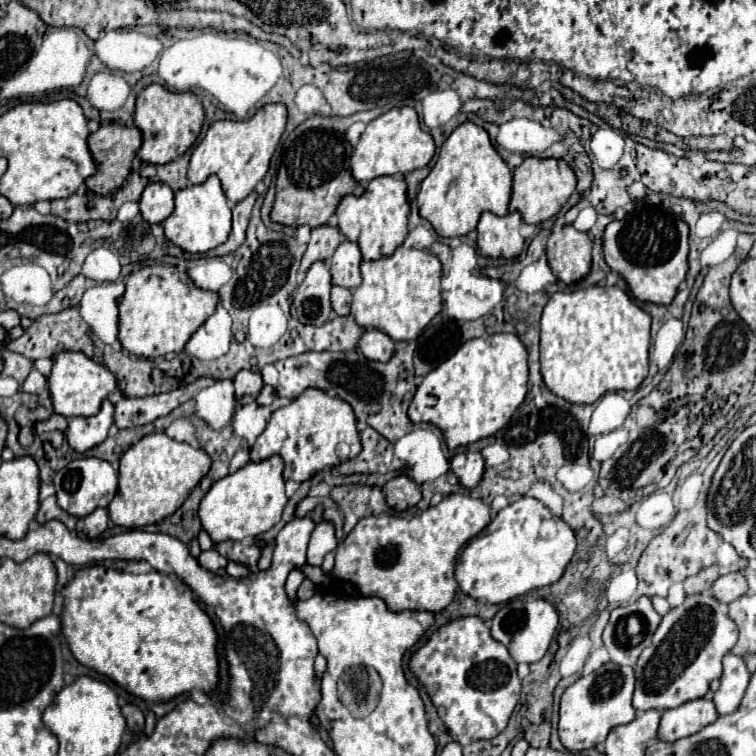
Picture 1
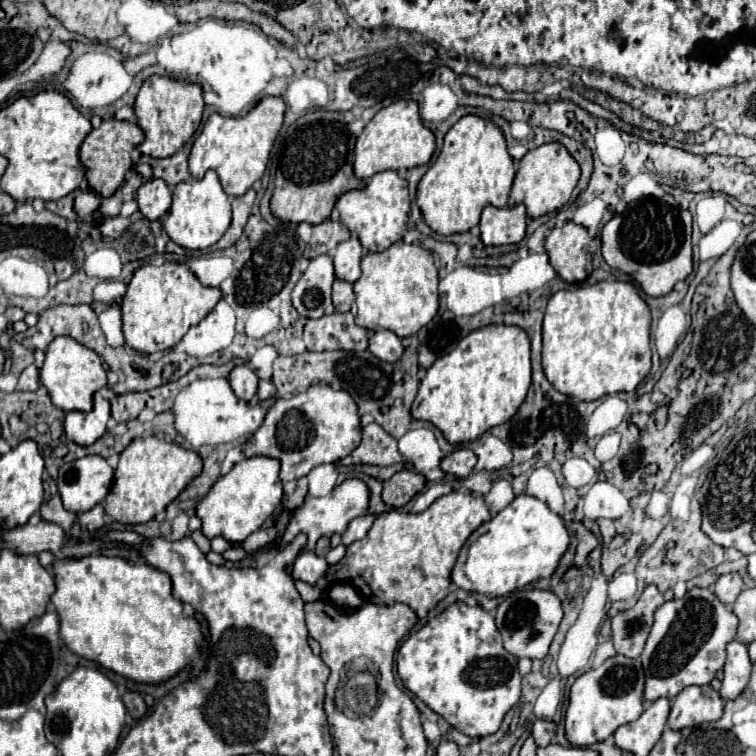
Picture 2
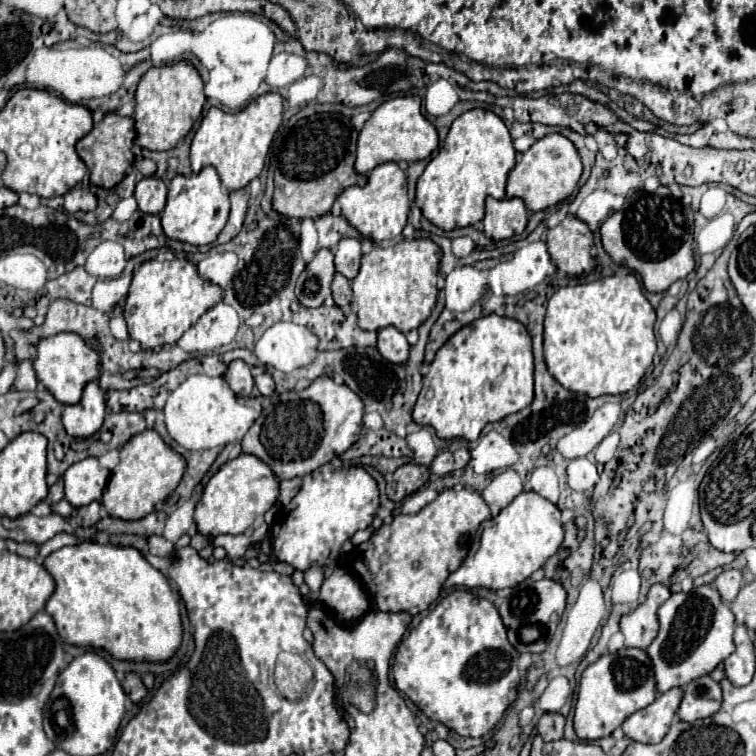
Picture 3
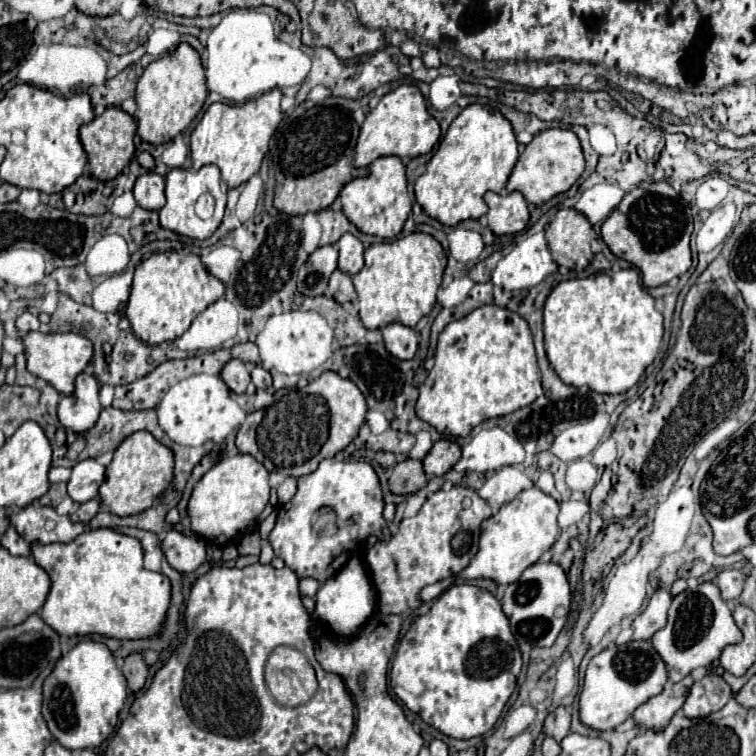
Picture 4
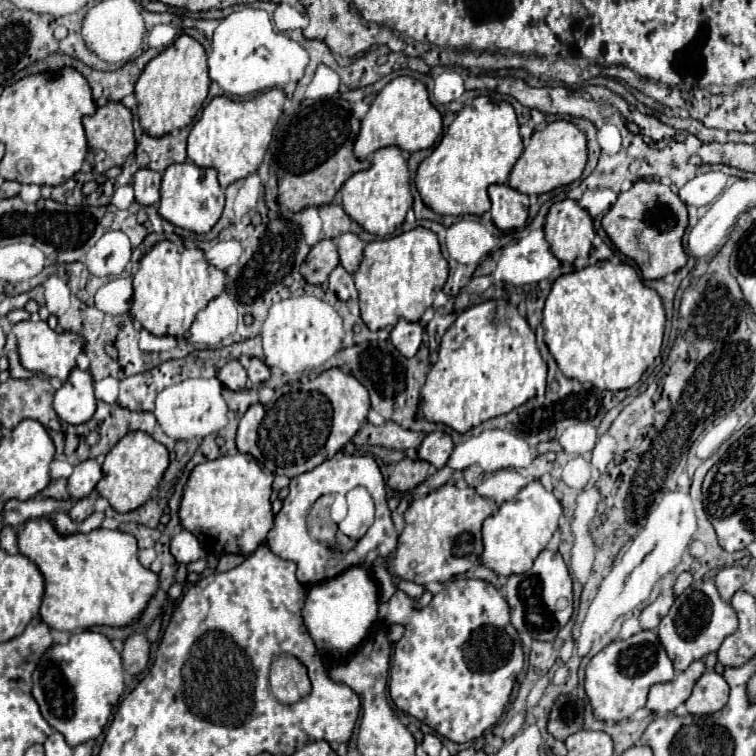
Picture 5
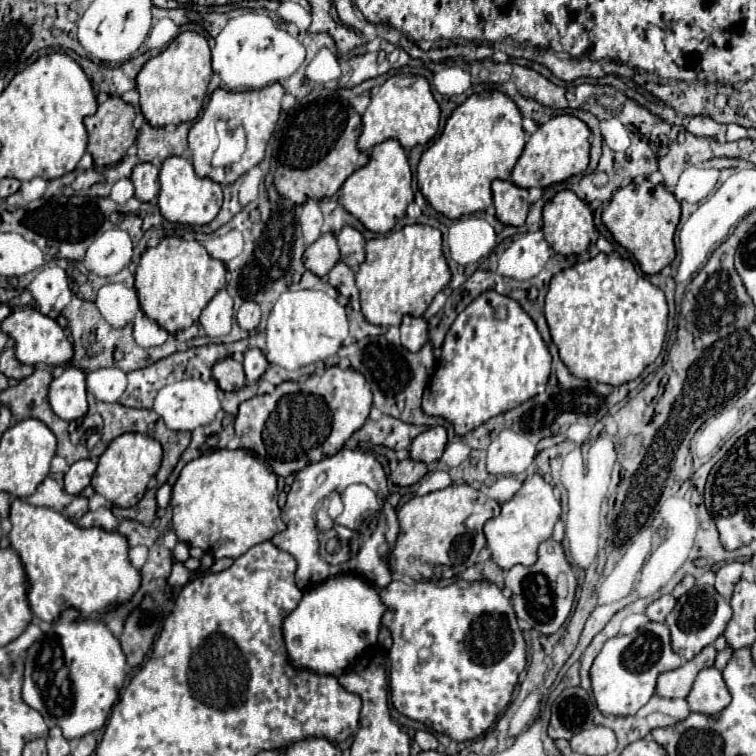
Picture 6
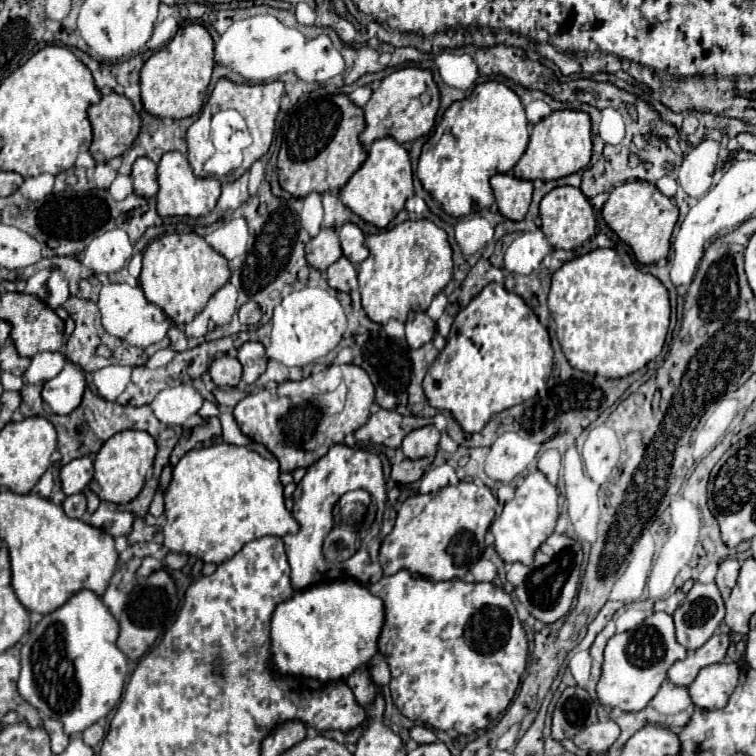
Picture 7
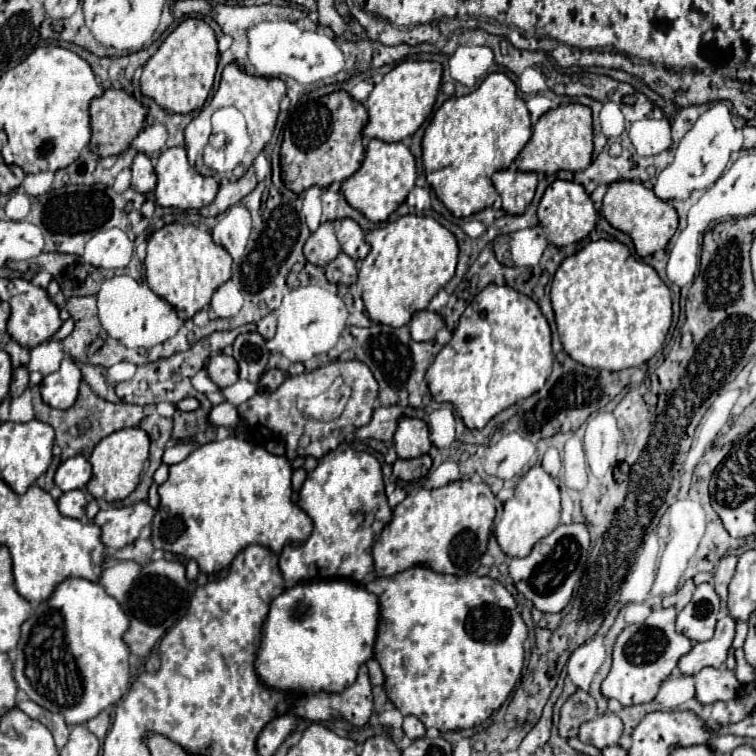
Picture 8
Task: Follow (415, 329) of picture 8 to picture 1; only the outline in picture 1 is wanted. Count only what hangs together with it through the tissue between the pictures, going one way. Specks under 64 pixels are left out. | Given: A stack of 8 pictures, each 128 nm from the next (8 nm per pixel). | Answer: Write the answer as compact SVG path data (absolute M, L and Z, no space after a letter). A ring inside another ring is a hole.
M366 330L358 346L360 346L360 352L368 356L368 360L388 362L394 356L394 340L380 330Z

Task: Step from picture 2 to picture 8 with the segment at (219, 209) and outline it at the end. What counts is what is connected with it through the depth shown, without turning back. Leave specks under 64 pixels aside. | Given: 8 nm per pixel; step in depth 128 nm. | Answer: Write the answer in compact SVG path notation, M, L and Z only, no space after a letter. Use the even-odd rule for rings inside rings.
M176 146L176 148L168 148L160 154L158 162L156 162L156 176L158 176L158 184L156 184L156 204L160 206L176 206L176 208L182 208L182 210L188 210L188 208L202 208L202 206L208 206L216 192L218 192L218 182L208 176L204 178L202 174L198 174L188 158L186 158L186 150L182 146Z

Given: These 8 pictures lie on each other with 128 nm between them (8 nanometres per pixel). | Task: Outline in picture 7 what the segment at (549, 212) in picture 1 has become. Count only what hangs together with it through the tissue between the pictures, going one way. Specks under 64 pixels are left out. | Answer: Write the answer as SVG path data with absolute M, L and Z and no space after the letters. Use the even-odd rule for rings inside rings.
M556 110L548 118L534 124L530 134L530 144L524 156L514 166L514 176L524 180L556 180L574 174L588 166L592 156L592 134L590 116L578 110Z

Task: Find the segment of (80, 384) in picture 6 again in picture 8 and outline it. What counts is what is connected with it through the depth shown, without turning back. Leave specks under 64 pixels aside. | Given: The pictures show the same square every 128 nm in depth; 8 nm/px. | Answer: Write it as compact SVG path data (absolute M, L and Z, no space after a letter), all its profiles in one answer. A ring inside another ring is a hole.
M64 356L60 368L40 382L40 392L46 404L52 408L70 408L78 396L78 384L82 376L76 362L70 356Z

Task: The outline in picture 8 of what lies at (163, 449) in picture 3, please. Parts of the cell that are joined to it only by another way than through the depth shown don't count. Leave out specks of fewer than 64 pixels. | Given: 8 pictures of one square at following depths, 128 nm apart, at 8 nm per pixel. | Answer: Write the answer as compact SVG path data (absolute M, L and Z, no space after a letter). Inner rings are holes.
M122 428L110 436L106 436L104 440L100 440L90 456L90 464L92 464L92 478L86 484L86 490L94 496L94 498L102 498L106 502L114 502L114 500L122 500L126 498L140 482L140 474L144 468L144 462L148 460L148 434L140 428Z

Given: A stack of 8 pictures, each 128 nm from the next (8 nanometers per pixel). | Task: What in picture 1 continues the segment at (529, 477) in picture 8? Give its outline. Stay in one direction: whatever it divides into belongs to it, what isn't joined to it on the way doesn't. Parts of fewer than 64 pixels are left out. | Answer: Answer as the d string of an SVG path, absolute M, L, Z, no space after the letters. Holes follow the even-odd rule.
M522 496L498 512L492 522L459 553L456 582L472 598L504 604L530 590L554 584L576 550L572 528L554 516L540 500Z

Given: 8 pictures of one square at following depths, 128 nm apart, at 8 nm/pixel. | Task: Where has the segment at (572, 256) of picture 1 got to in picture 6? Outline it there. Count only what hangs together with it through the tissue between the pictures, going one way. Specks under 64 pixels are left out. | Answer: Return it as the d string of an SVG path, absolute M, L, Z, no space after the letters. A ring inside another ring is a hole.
M560 190L550 202L544 204L542 232L554 252L570 256L570 254L582 254L590 246L590 240L596 234L596 228L594 228L594 218L588 204L580 200L572 190Z

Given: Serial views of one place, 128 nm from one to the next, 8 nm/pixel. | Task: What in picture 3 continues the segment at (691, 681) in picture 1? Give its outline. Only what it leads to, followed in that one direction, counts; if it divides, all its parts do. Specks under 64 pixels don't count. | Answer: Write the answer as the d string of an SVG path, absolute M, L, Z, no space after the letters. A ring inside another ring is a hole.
M706 584L692 592L672 594L658 612L660 632L648 646L648 656L656 672L658 692L666 692L674 686L686 686L688 682L712 672L724 658L734 652L734 614L726 602L722 602L720 592Z

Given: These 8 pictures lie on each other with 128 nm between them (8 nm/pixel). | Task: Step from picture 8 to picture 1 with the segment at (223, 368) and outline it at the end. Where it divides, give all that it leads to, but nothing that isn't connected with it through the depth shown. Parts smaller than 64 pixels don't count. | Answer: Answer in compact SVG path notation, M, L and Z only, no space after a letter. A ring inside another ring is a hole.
M240 370L234 376L234 388L236 388L236 400L240 404L250 404L256 400L262 388L262 376L260 372L250 372L250 370Z

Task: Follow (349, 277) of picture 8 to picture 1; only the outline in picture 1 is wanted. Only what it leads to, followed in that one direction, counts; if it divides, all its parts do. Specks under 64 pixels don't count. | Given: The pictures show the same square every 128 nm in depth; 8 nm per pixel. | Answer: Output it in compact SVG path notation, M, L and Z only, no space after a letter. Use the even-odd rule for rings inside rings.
M338 285L332 286L332 308L338 316L350 314L350 302L352 302L352 290Z

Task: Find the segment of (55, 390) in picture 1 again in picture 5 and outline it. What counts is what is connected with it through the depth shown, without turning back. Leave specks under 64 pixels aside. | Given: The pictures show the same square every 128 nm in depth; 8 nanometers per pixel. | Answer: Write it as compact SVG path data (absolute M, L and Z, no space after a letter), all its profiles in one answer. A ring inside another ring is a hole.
M22 320L12 326L12 334L18 340L18 354L20 362L26 370L34 374L46 374L46 376L56 376L60 380L66 380L70 370L76 366L76 356L82 352L82 338L72 334L72 332L62 332L58 334L52 330L44 320Z

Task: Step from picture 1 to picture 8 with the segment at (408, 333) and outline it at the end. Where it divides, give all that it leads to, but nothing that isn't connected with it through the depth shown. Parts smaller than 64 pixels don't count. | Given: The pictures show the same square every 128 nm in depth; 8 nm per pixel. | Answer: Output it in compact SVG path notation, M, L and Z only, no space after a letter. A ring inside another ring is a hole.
M404 214L398 220L388 222L386 226L366 232L366 242L370 244L370 254L360 262L360 272L358 272L356 284L362 288L362 300L364 300L364 308L370 316L370 320L374 320L378 324L386 324L392 328L408 324L412 314L418 310L424 310L428 306L428 302L454 276L456 260L458 260L456 238L452 232L448 232L442 224L438 224L430 216Z

